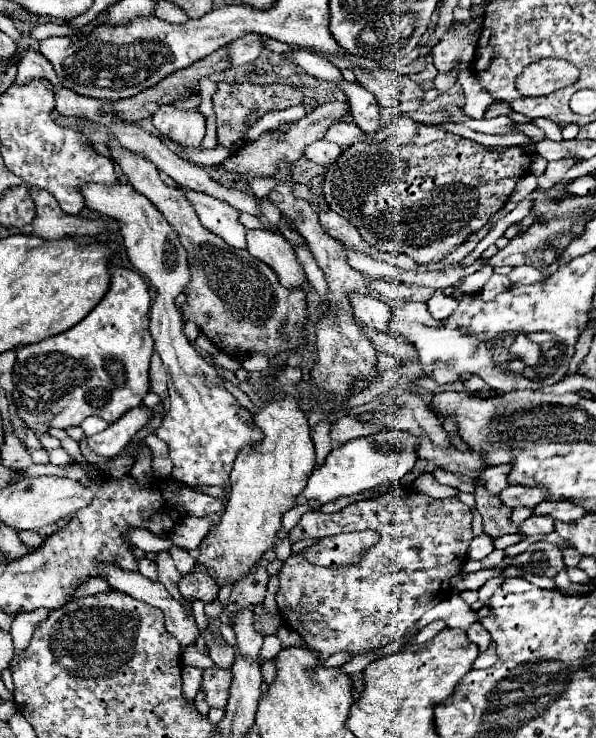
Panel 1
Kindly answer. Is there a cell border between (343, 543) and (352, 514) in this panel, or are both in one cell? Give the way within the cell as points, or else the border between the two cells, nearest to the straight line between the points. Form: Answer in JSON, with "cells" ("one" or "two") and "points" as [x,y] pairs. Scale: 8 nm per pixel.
{"cells":"two","points":[[376,532],[375,530],[369,529],[359,532],[338,534],[332,537],[320,539]]}

